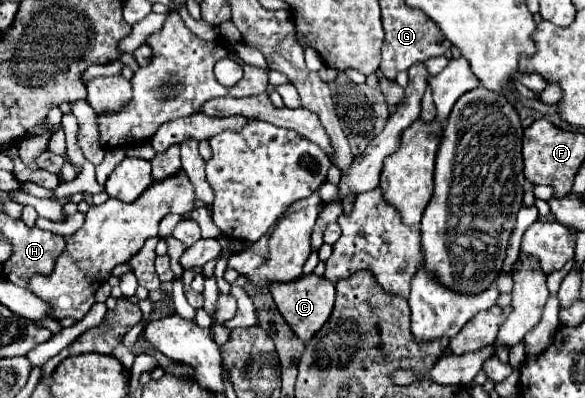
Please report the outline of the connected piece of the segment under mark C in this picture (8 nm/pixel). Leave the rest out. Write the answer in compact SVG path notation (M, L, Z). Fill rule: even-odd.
M315 273L301 275L299 281L269 285L269 291L275 299L279 313L283 315L283 319L289 323L289 327L295 331L295 335L303 343L307 343L321 329L321 325L329 319L331 309L333 309L333 301L335 301L335 285Z

